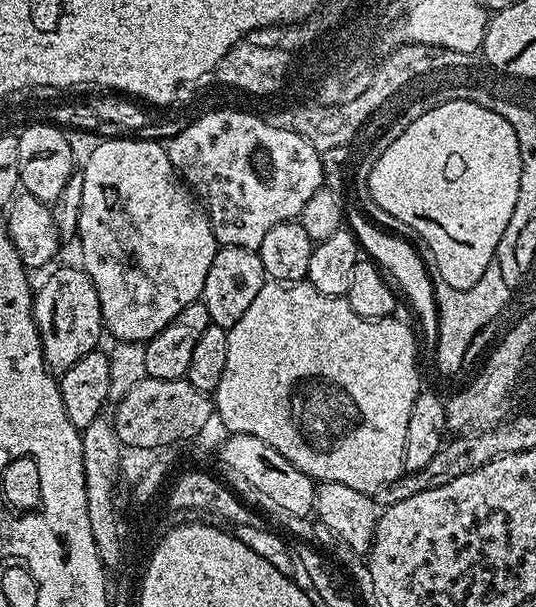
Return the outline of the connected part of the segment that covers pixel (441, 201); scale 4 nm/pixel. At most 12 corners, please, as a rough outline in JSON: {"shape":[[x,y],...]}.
{"shape":[[451,101],[370,171],[451,287],[479,283],[515,211],[507,119]]}

